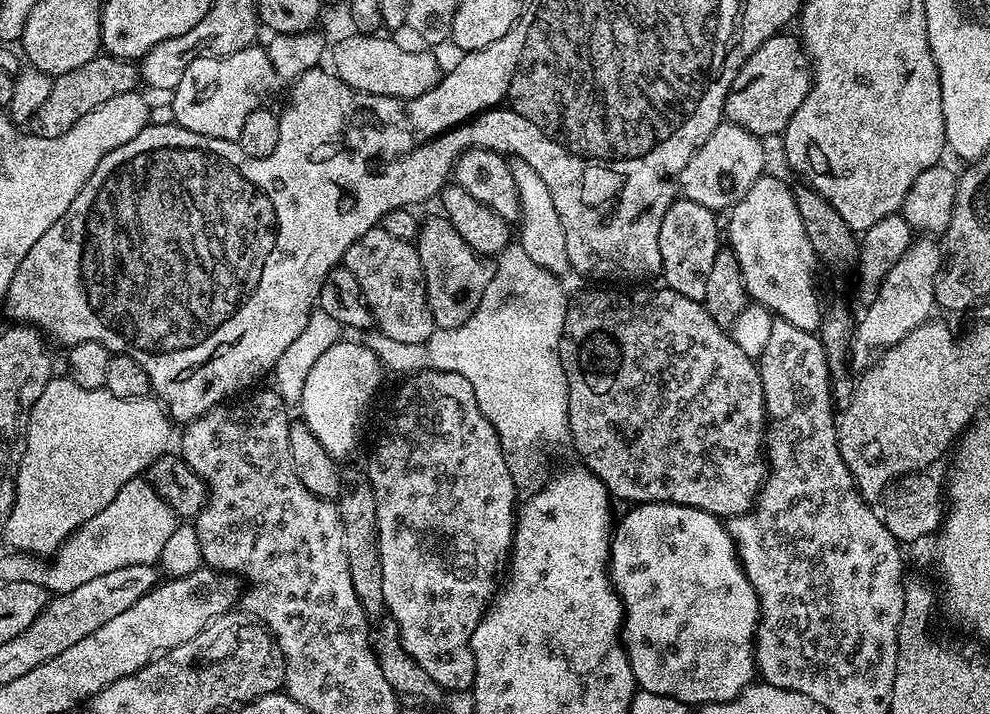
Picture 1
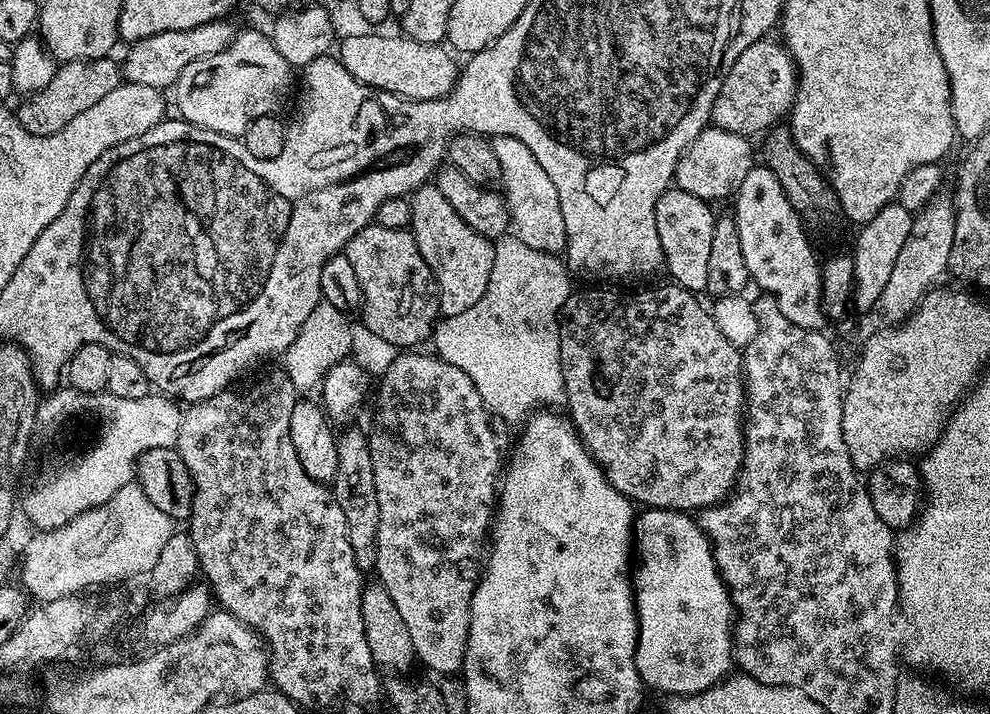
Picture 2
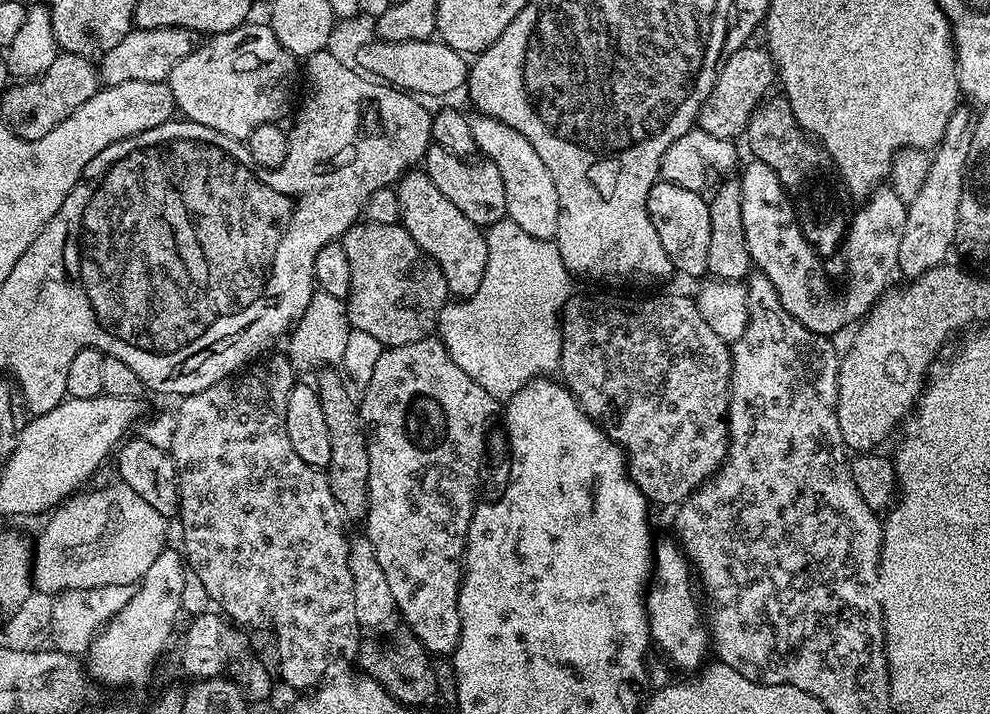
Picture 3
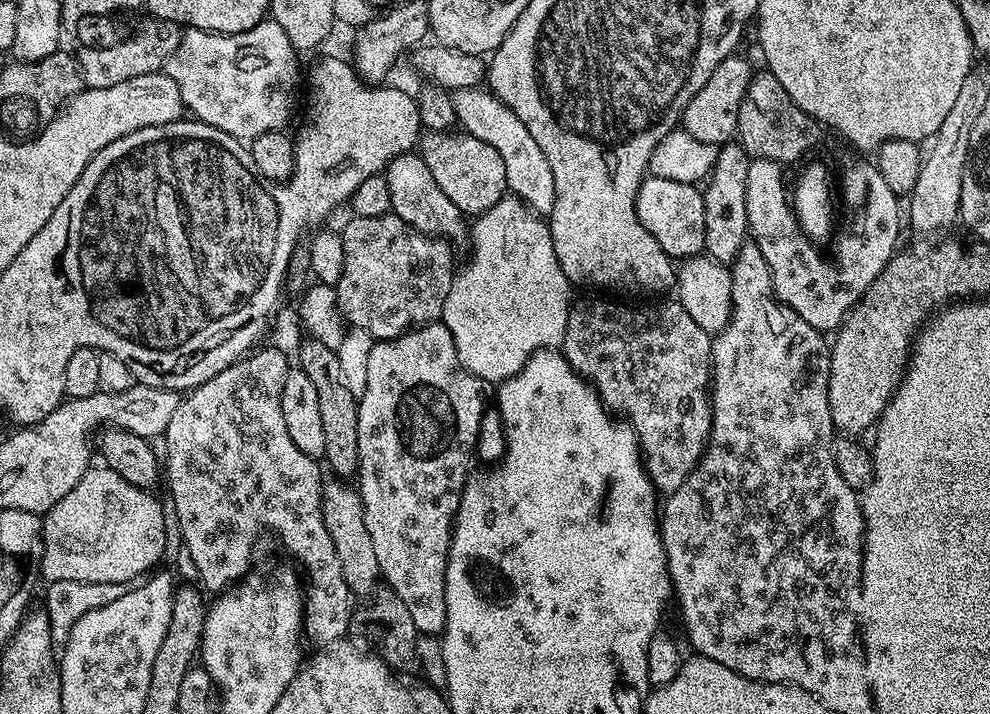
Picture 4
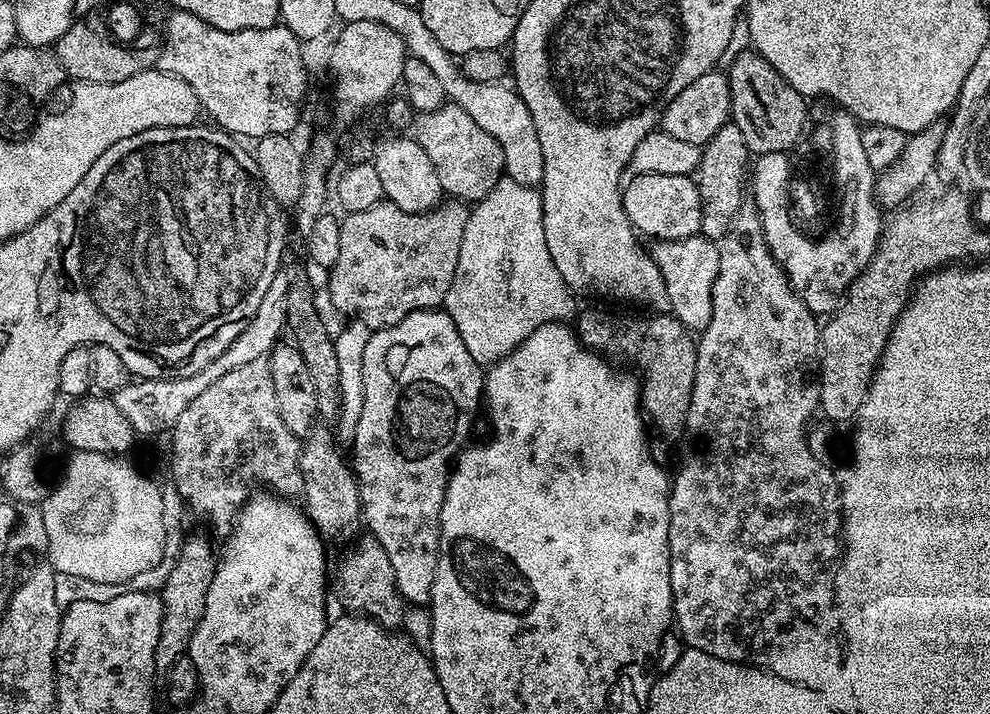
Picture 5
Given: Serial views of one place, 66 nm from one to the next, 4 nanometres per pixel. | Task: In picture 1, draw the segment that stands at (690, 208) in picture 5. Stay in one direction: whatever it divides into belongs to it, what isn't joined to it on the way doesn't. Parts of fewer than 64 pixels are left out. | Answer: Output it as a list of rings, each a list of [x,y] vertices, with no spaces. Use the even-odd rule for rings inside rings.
[[[683,198],[673,200],[662,218],[658,242],[664,263],[663,283],[691,300],[703,302],[706,298],[706,278],[710,278],[710,266],[714,266],[715,255],[722,249],[722,228],[716,225],[716,220],[717,213]]]

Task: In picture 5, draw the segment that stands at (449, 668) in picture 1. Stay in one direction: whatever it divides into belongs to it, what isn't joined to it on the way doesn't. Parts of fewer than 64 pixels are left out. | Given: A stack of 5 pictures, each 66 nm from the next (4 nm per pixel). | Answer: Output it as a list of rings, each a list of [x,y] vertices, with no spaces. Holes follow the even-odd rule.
[[[423,308],[406,314],[406,318],[402,318],[402,322],[394,326],[375,329],[366,342],[366,351],[362,354],[362,418],[358,418],[356,433],[350,441],[350,448],[352,448],[350,467],[356,473],[363,523],[367,531],[380,543],[382,550],[386,552],[386,558],[390,558],[390,567],[394,569],[394,582],[398,586],[400,597],[412,606],[427,605],[430,590],[434,586],[434,570],[440,557],[440,515],[448,485],[448,473],[450,465],[469,443],[468,431],[472,428],[476,407],[481,407],[482,404],[484,378],[485,373],[481,365],[477,364],[474,358],[470,358],[470,350],[466,350],[466,342],[462,342],[462,334],[458,334],[458,326],[454,326],[454,318],[450,318],[450,314],[440,308]]]

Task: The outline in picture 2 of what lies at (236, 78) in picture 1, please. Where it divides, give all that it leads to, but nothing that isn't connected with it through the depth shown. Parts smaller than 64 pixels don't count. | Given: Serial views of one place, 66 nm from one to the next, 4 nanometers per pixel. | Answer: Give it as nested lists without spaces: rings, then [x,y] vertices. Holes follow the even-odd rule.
[[[240,32],[218,54],[190,62],[176,79],[174,103],[181,117],[200,128],[221,132],[223,136],[243,137],[246,126],[254,118],[277,115],[280,107],[294,92],[294,69],[278,54],[271,35],[260,32]]]

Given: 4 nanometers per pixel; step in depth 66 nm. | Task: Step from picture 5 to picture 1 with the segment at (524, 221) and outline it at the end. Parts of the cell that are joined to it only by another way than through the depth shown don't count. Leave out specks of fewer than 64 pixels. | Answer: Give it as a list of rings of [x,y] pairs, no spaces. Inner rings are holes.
[[[509,243],[494,260],[496,269],[482,302],[462,322],[462,326],[437,328],[432,331],[427,342],[428,362],[439,372],[462,374],[470,386],[474,386],[474,398],[478,398],[478,410],[486,414],[490,426],[500,439],[502,454],[510,474],[514,478],[517,493],[534,494],[549,479],[544,470],[544,457],[548,444],[560,444],[569,439],[568,430],[568,387],[566,374],[560,361],[560,339],[562,326],[568,313],[569,297],[564,297],[561,277],[550,270],[538,266],[526,255],[519,243]]]

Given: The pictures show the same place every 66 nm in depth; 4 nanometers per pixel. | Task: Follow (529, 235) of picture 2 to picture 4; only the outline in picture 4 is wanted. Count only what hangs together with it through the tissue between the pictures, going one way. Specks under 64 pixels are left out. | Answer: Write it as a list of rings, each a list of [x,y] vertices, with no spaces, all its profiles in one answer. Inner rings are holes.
[[[483,87],[457,88],[452,92],[452,101],[459,127],[474,138],[482,138],[482,142],[490,142],[490,146],[502,154],[508,192],[537,214],[551,213],[556,197],[554,174],[550,162],[546,162],[546,154],[542,154],[542,146],[534,142],[522,118],[518,118],[518,114],[514,114],[514,110],[510,110],[510,106],[506,106],[506,102],[499,100],[491,90]]]

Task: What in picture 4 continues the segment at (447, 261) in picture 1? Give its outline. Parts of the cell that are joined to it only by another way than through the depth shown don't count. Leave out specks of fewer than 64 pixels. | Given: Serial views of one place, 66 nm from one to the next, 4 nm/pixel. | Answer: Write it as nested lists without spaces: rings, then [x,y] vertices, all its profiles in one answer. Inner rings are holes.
[[[415,151],[404,152],[401,156],[396,156],[388,163],[386,169],[388,185],[390,186],[390,202],[392,203],[391,215],[402,218],[414,230],[418,230],[427,236],[434,236],[441,240],[457,242],[456,240],[465,239],[466,236],[466,217],[463,212],[446,198],[446,194],[438,182],[430,174],[430,166]]]

